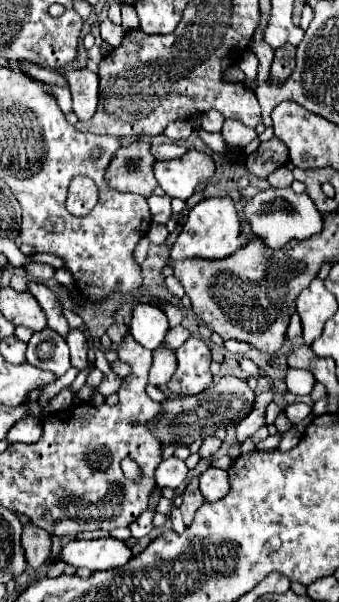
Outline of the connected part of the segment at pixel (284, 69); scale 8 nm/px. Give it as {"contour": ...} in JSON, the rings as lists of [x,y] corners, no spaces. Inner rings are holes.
{"contour":[[[287,44],[275,50],[275,58],[271,64],[271,74],[267,82],[283,82],[283,78],[289,78],[295,70],[295,46]]]}

